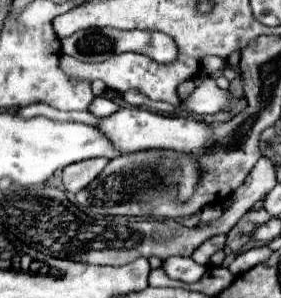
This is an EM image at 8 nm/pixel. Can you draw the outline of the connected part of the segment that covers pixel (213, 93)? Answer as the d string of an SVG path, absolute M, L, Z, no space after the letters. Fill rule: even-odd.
M210 77L206 83L196 87L188 99L180 99L178 109L184 113L194 113L194 115L206 115L206 113L216 113L220 109L230 109L232 97L228 91L222 91L216 81Z

